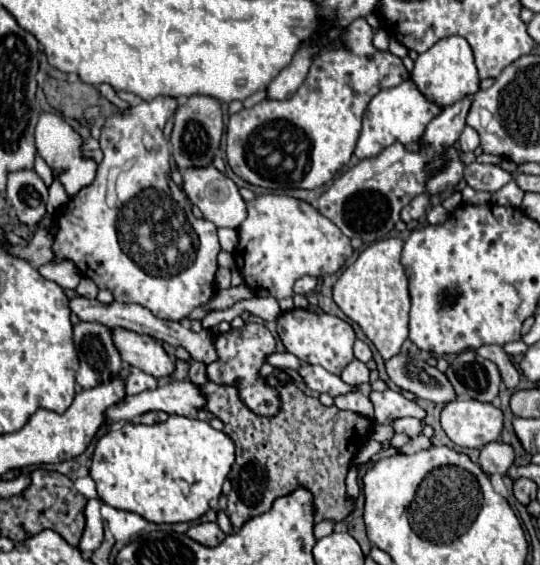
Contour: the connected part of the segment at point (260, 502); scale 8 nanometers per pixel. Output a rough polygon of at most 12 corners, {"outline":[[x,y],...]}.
{"outline":[[293,383],[273,419],[235,387],[199,385],[237,447],[239,531],[299,487],[315,523],[355,509],[345,477],[373,421]]}

